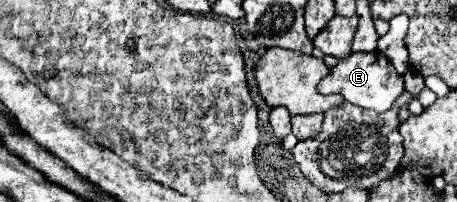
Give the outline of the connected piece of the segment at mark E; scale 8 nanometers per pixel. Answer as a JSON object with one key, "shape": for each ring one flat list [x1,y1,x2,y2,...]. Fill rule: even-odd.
{"shape":[[351,52,341,58,317,86,321,94,341,94,347,102,373,112,389,110,403,90,403,76,399,76,393,64,379,52]]}

